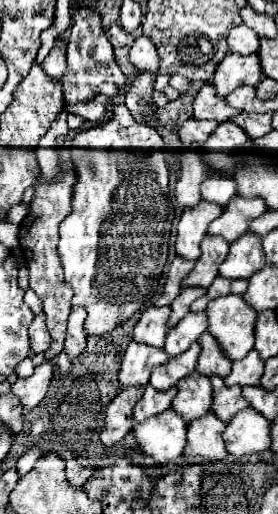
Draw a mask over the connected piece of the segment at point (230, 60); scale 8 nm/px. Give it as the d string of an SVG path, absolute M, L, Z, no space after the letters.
M226 54L226 58L220 62L216 68L212 84L216 86L216 94L222 98L230 94L236 86L242 84L260 84L262 74L260 74L260 58L256 54Z

